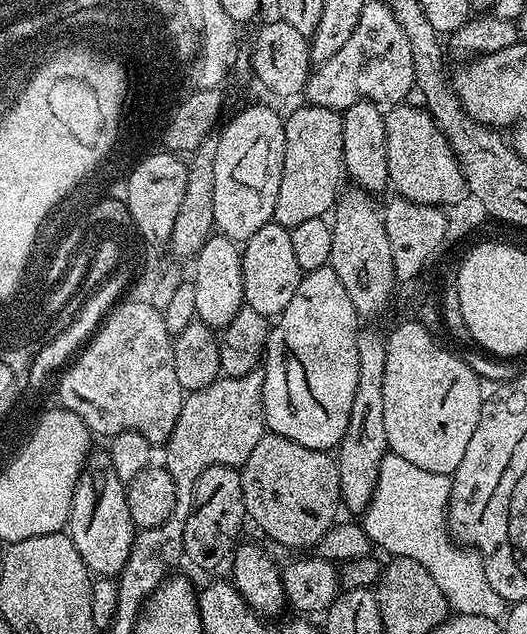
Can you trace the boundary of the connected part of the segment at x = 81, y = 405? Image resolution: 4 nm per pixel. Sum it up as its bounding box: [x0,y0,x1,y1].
[57,300,185,447]

